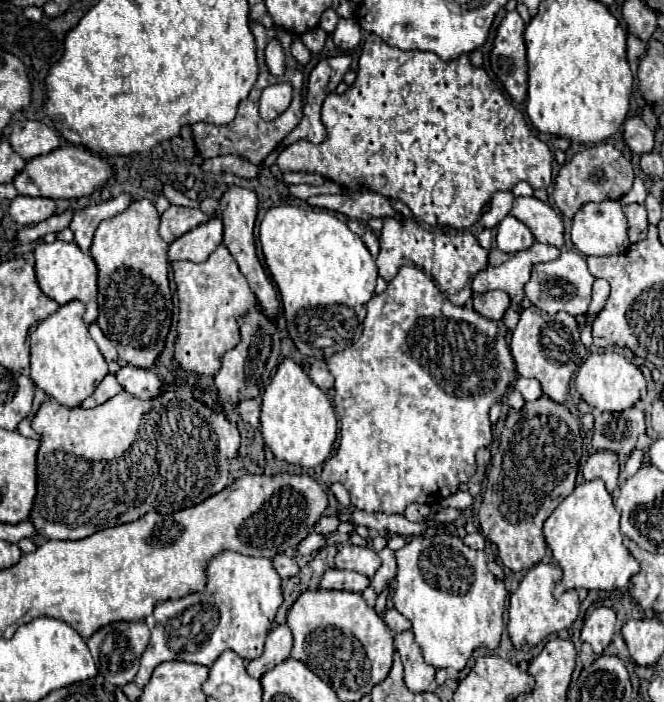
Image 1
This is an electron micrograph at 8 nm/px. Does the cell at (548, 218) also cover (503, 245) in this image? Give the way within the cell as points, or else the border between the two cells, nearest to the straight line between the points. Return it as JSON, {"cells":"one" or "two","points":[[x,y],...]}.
{"cells":"two","points":[[510,214],[522,221],[532,231],[535,242]]}

